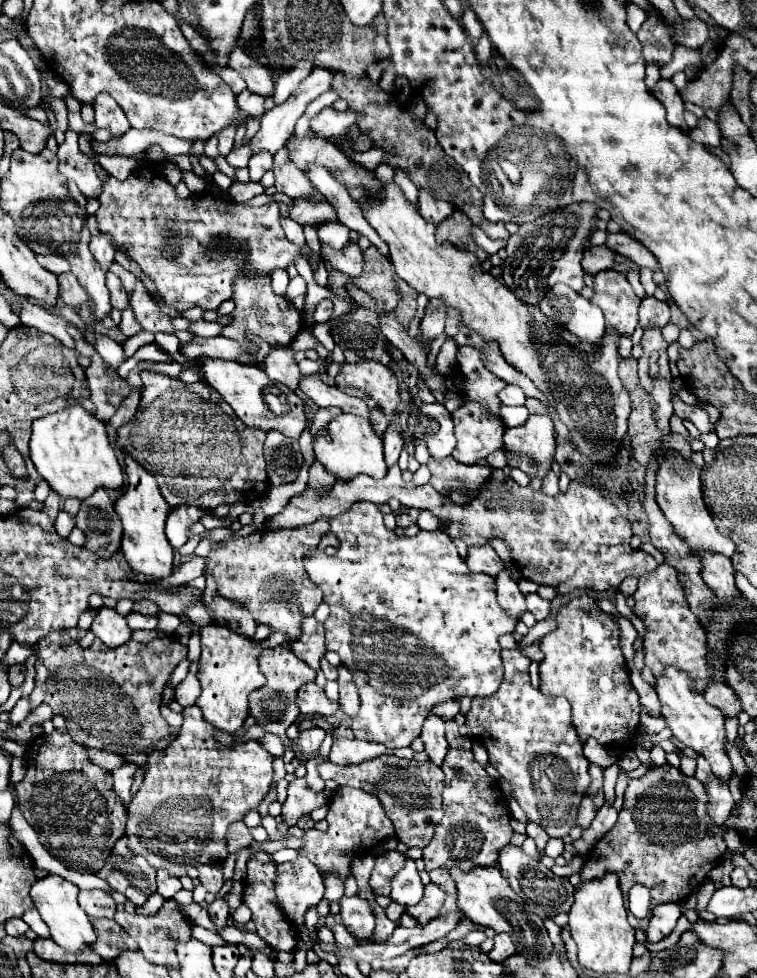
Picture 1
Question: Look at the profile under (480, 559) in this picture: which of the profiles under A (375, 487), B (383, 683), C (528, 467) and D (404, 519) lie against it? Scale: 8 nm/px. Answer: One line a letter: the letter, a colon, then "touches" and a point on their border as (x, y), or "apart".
A: touches (478, 544)
B: touches (477, 571)
C: apart
D: apart

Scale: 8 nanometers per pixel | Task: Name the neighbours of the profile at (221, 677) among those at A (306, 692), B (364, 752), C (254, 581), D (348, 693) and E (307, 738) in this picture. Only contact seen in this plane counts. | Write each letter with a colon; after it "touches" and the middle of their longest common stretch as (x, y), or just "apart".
A: apart
B: apart
C: touches (282, 632)
D: apart
E: apart

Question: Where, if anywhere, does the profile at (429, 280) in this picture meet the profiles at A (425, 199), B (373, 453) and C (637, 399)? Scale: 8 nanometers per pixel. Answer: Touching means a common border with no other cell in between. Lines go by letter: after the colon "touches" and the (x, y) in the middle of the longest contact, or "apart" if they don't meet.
A: touches (422, 216)
B: apart
C: touches (628, 417)

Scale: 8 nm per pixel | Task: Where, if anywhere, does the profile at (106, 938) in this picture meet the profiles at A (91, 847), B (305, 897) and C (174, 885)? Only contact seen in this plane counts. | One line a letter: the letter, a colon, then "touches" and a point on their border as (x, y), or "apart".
A: apart
B: apart
C: apart

